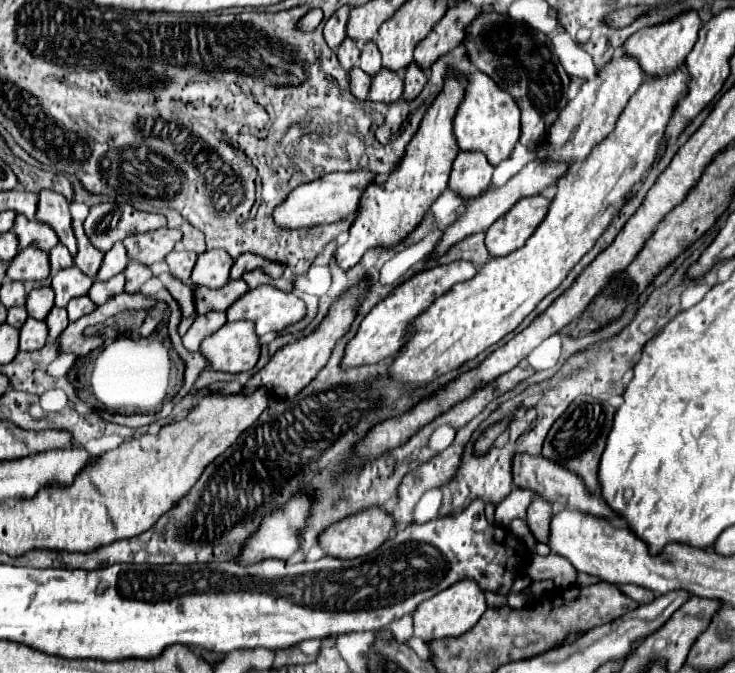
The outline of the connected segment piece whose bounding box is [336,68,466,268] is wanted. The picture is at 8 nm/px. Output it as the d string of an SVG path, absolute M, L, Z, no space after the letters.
M448 68L442 92L426 110L420 128L406 146L406 152L400 158L398 166L394 166L388 178L376 178L364 190L350 228L350 238L336 250L336 262L340 268L352 268L370 248L392 248L406 240L430 212L438 196L446 190L452 162L460 152L460 148L456 146L456 136L452 134L452 122L464 98L464 82L464 74L460 74L456 68Z

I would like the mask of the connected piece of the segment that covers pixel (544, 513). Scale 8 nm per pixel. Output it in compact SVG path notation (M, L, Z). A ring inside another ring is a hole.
M534 496L528 510L526 510L526 524L532 532L532 536L538 542L544 542L548 538L548 520L552 516L550 502L542 500L540 496Z

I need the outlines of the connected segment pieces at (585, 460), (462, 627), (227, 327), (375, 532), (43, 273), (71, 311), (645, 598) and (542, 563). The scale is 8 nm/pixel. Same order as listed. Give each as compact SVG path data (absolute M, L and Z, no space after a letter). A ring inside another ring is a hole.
M578 396L568 406L568 410L552 424L552 430L548 432L542 446L542 456L578 474L586 490L594 492L598 488L598 462L612 428L614 412L616 410L604 400L598 400L594 396Z
M464 578L464 582L458 582L456 586L450 586L442 590L440 594L424 600L416 610L414 610L414 636L420 636L424 642L436 640L436 638L448 638L448 636L460 636L468 632L480 616L486 612L486 598L484 590L476 586L476 580Z
M226 322L216 334L204 338L200 354L218 372L248 372L254 368L260 344L252 322Z
M372 506L368 510L362 510L360 514L352 514L340 522L334 522L332 526L328 526L324 532L320 532L318 536L318 544L324 550L326 556L332 558L358 558L358 556L366 556L370 552L374 552L392 532L394 522L392 516L386 514L386 510Z
M34 246L22 248L12 262L8 262L6 276L10 280L44 280L50 274L50 262L48 252L36 250Z
M88 296L72 298L72 302L66 306L70 320L78 320L78 318L82 318L84 314L90 314L94 308L96 308L96 306L94 306L94 302L92 302Z
M616 584L616 588L620 588L620 592L624 592L628 598L636 600L638 604L648 604L654 600L654 594L646 588L638 588L638 586L632 586L632 584Z
M532 554L530 562L528 562L528 574L530 574L532 582L550 578L560 588L572 586L576 582L576 576L578 576L576 568L568 560L564 560L556 554L548 554L548 556Z

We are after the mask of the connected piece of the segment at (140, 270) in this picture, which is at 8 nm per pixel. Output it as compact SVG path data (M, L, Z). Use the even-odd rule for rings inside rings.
M132 260L130 266L124 270L124 276L126 276L126 286L124 286L124 290L126 290L128 294L134 294L134 292L138 292L140 286L142 286L146 280L150 280L154 274L152 274L152 270L150 270L148 266L138 264L138 262Z

